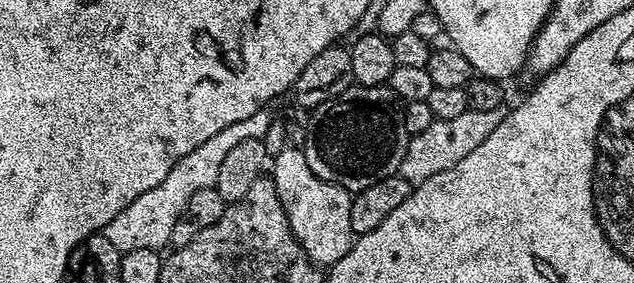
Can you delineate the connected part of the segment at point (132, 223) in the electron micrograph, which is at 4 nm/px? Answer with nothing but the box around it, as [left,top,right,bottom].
[103,108,275,254]

